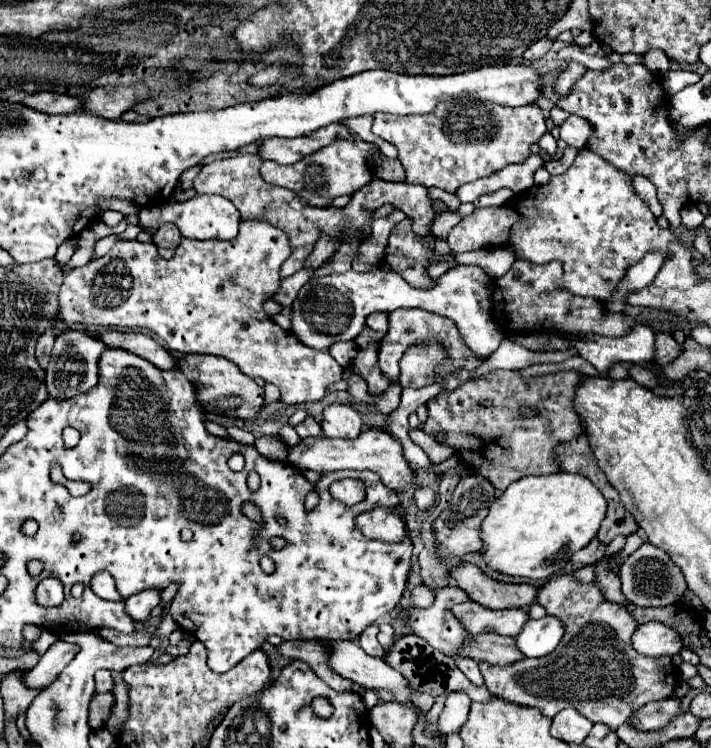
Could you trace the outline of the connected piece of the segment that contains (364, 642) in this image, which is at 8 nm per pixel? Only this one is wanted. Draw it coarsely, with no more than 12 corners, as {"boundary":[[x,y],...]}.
{"boundary":[[377,626],[363,630],[359,646],[369,654],[383,658],[385,650],[377,642]]}

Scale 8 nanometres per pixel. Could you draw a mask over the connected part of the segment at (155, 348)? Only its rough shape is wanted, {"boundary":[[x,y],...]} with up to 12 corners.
{"boundary":[[93,332],[107,348],[129,350],[161,370],[175,358],[151,336]]}

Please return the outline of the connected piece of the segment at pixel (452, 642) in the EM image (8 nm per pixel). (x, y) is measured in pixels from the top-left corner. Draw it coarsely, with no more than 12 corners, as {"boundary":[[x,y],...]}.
{"boundary":[[441,588],[431,606],[409,610],[411,634],[447,654],[463,638],[449,606],[471,601]]}

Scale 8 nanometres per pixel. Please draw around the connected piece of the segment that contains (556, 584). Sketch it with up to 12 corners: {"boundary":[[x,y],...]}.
{"boundary":[[595,582],[539,590],[565,634],[545,658],[479,666],[493,696],[611,730],[679,684],[633,650]]}

